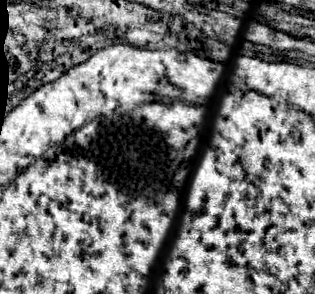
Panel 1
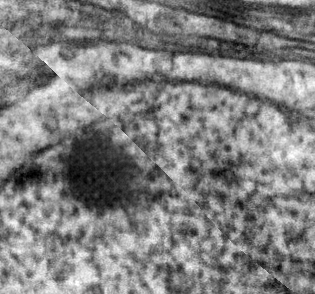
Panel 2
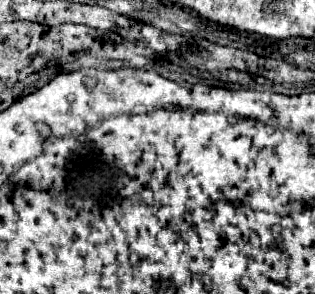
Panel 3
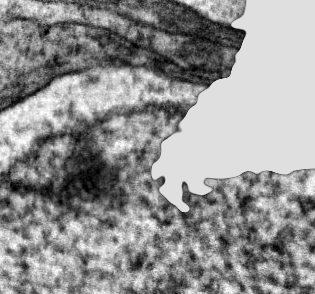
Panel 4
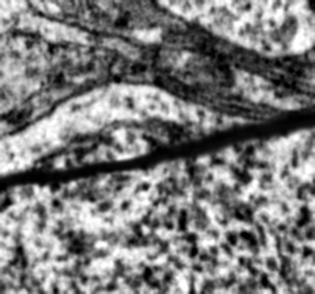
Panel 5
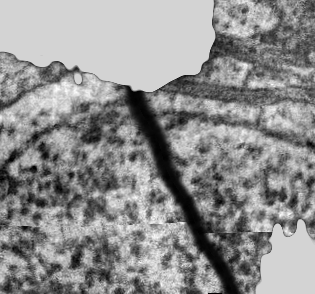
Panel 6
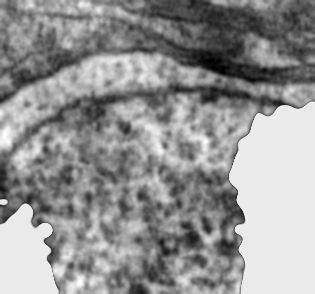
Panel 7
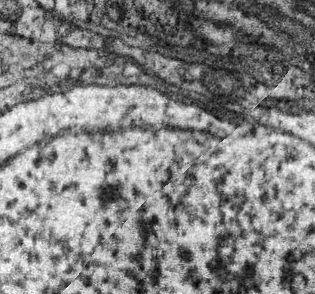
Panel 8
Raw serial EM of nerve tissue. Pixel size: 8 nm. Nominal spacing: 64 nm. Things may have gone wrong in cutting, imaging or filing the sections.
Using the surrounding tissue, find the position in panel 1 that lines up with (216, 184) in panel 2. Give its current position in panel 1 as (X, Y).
(241, 187)

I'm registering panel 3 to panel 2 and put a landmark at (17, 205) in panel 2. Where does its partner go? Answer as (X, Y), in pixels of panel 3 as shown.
(10, 213)

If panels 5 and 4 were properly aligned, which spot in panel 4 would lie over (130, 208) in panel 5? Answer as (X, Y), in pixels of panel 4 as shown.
(134, 227)

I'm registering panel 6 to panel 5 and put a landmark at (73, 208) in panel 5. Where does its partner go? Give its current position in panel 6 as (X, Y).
(82, 218)

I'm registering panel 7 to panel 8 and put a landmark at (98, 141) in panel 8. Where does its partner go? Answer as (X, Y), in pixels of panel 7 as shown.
(108, 109)

